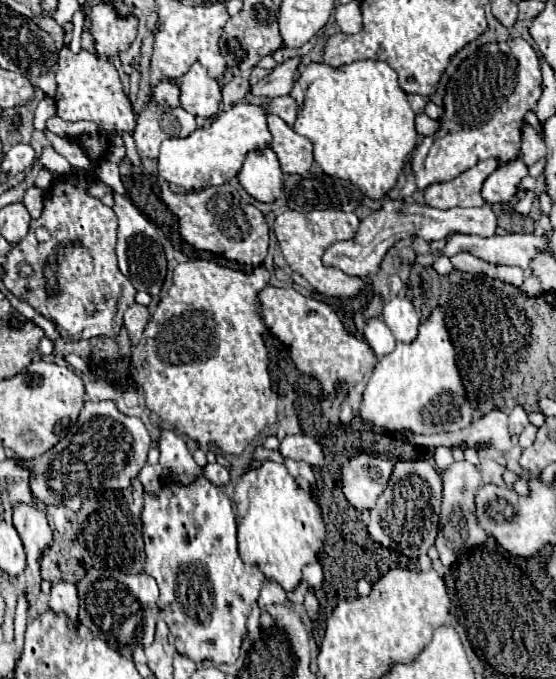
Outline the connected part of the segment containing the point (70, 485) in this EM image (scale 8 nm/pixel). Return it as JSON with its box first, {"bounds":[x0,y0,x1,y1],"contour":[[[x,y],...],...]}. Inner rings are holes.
{"bounds":[21,400,151,512],"contour":[[[87,400],[81,410],[81,416],[75,424],[75,430],[71,430],[63,440],[59,440],[43,456],[33,458],[33,460],[21,460],[21,466],[31,472],[31,492],[37,500],[41,500],[43,504],[67,506],[77,512],[83,498],[87,498],[87,496],[95,496],[105,490],[127,488],[131,484],[131,480],[139,474],[143,464],[147,462],[149,448],[151,448],[151,438],[149,438],[145,424],[139,418],[119,412],[115,402],[111,402],[111,400],[103,400],[103,402]]]}

